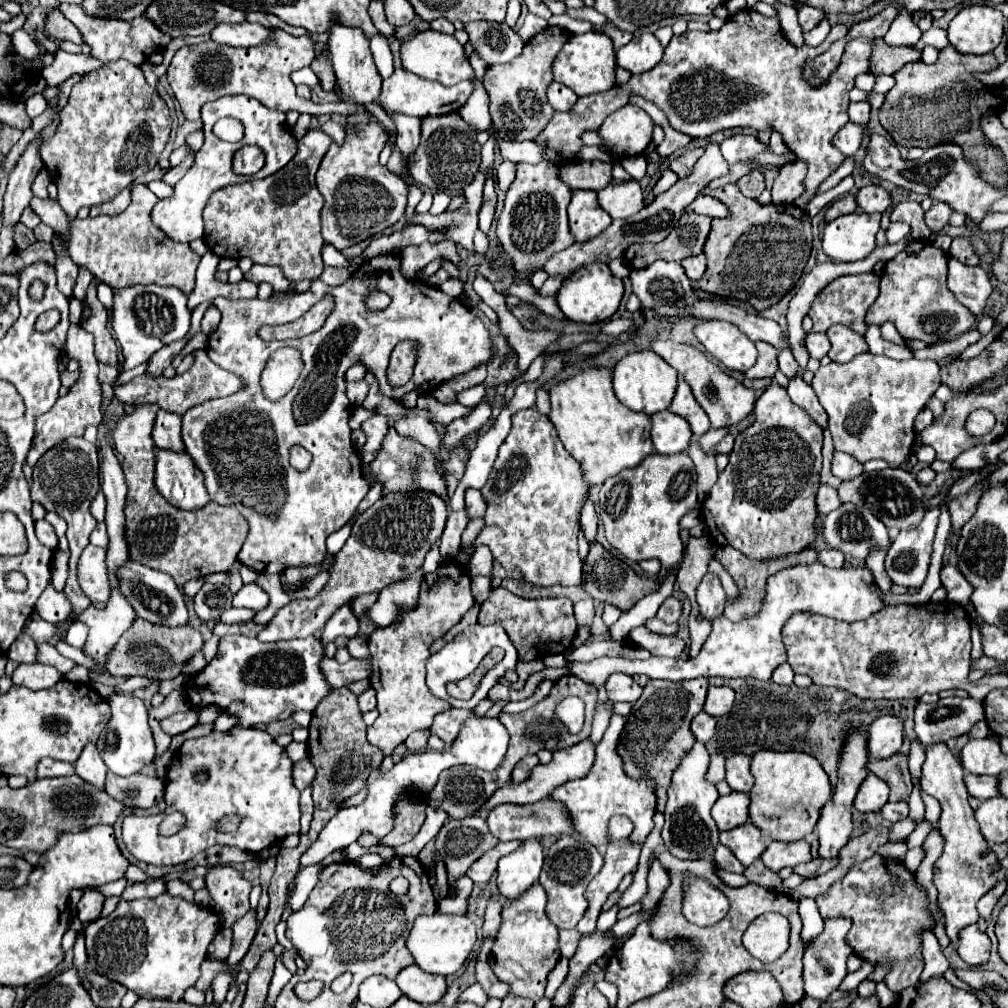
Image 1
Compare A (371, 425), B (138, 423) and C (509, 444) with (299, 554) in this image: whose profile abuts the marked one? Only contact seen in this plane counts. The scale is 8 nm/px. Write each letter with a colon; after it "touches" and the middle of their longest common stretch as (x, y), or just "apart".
A: touches (360, 459)
B: touches (243, 516)
C: apart

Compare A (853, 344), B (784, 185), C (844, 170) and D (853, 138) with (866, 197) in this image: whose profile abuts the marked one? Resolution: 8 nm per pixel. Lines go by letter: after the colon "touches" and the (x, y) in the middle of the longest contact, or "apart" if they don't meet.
A: apart
B: apart
C: apart
D: apart

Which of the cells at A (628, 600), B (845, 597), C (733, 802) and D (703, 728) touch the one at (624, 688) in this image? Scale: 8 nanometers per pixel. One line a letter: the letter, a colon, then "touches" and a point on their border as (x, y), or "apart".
A: apart
B: touches (617, 672)
C: apart
D: apart

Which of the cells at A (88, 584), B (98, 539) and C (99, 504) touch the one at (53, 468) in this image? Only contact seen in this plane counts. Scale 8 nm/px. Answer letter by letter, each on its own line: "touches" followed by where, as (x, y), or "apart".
A: touches (77, 576)
B: touches (91, 533)
C: touches (90, 505)

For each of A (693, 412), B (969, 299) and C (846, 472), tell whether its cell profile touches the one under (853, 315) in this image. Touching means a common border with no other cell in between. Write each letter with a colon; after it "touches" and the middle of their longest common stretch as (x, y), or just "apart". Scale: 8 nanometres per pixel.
A: apart
B: apart
C: apart

